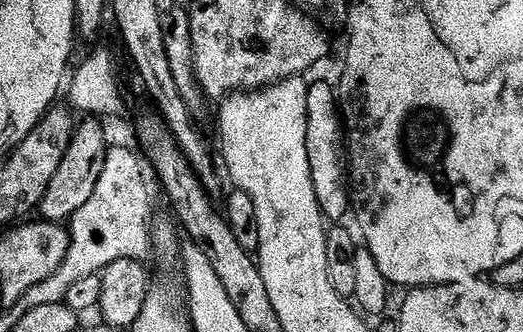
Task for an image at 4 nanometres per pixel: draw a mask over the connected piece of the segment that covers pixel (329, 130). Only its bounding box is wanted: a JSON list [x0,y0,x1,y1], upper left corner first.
[308,83,349,221]

